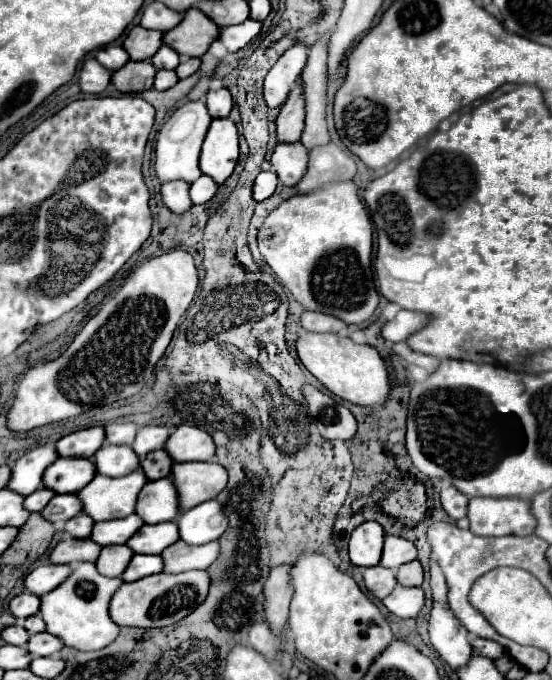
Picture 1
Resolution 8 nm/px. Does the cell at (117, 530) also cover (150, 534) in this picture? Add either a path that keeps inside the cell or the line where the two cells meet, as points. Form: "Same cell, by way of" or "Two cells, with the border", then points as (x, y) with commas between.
Two cells, with the border (127, 544), (129, 539), (146, 524)

